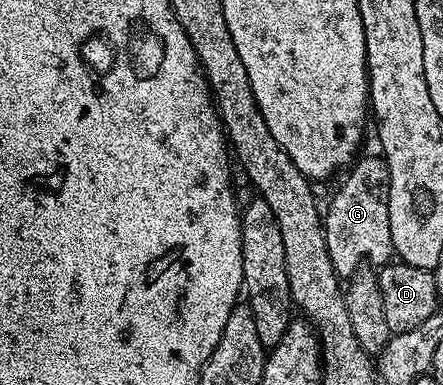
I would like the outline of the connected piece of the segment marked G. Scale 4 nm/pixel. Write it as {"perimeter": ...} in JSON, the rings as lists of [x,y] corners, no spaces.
{"perimeter":[[[361,156],[347,170],[348,178],[332,197],[322,217],[326,251],[337,277],[351,279],[358,270],[369,265],[379,267],[393,260],[390,239],[390,175],[383,156]]]}

